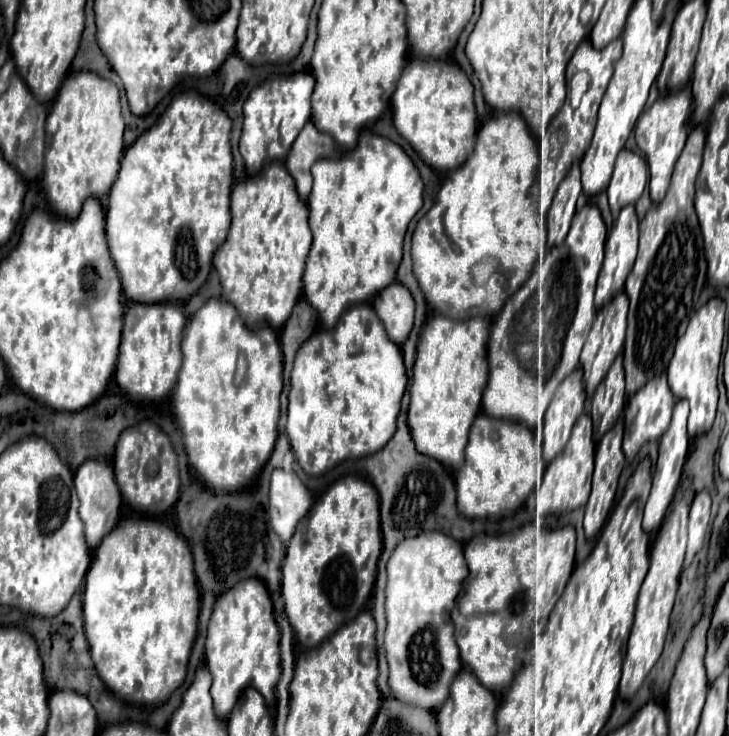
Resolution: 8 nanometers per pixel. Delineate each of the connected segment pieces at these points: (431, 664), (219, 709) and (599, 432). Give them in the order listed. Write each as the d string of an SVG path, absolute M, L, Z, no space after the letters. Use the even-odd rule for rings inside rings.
M427 531L427 533L421 533L421 535L417 535L417 537L411 537L411 539L401 541L401 543L395 547L395 551L393 551L393 555L391 555L389 563L387 563L387 589L385 589L385 597L387 597L387 599L385 599L387 631L385 631L385 653L387 653L387 663L389 663L389 687L391 687L391 691L393 691L393 695L395 695L397 699L401 699L401 701L405 701L405 703L415 703L415 705L419 705L419 707L423 707L423 709L429 709L429 711L437 711L437 709L443 705L443 701L447 699L447 695L449 695L449 685L451 685L455 673L461 669L461 659L459 659L459 655L457 655L457 643L455 643L455 639L453 639L453 623L449 623L449 613L451 613L451 609L453 609L453 605L455 605L455 597L457 597L459 589L461 589L461 581L463 581L467 575L469 575L469 567L467 567L465 557L463 557L463 545L461 545L459 541L455 541L453 537L441 533L441 531Z
M243 579L237 587L217 597L213 615L209 621L205 663L213 675L211 697L213 709L219 719L227 719L239 693L245 687L255 687L267 701L275 701L275 685L279 681L279 627L273 617L273 603L269 591L261 579Z
M617 355L613 367L599 383L591 399L591 419L593 437L599 441L605 431L609 431L625 405L625 379L623 379L623 355Z

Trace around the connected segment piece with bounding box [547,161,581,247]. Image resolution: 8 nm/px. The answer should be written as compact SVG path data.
M573 161L571 169L567 171L565 179L561 181L553 203L547 211L547 241L553 247L559 247L565 241L565 235L571 225L571 217L575 213L575 201L581 193L581 181L579 181L579 161Z

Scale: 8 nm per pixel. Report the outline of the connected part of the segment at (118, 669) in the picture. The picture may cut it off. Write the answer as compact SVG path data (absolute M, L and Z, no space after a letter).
M125 517L117 523L117 527L113 527L113 531L109 531L109 535L105 535L105 543L101 543L101 547L97 547L97 551L93 553L93 561L91 567L87 571L85 577L85 591L83 591L83 615L85 615L85 633L87 633L87 641L89 641L89 651L91 657L95 661L95 669L99 673L99 677L105 681L105 685L119 695L125 701L131 703L163 703L185 679L187 673L187 663L189 663L189 653L197 635L197 615L199 615L199 589L197 589L197 577L195 577L195 569L193 569L193 551L187 543L187 539L177 533L173 527L169 527L163 521L155 521L155 519L141 519L141 517Z

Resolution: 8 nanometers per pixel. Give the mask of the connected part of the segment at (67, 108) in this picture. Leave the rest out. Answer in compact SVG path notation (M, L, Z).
M71 71L51 103L45 121L43 189L57 213L77 217L87 197L103 197L109 193L125 149L123 131L125 123L117 87L97 73Z

